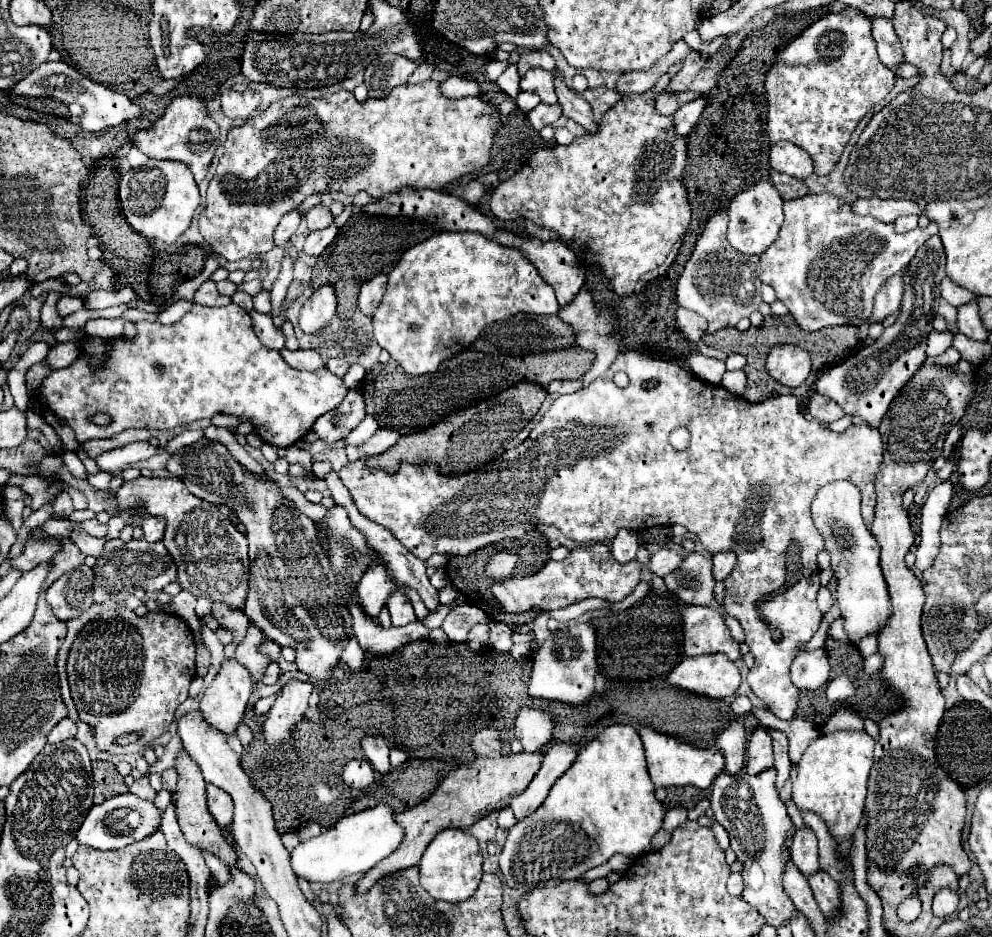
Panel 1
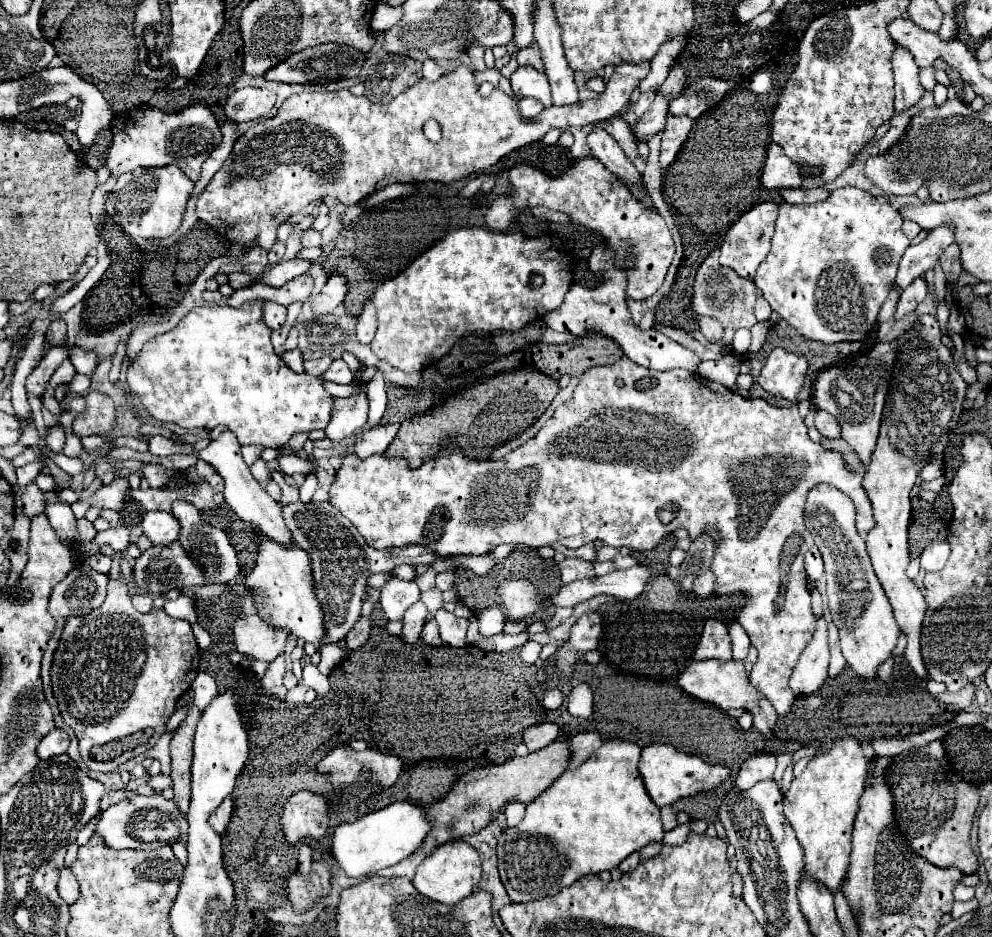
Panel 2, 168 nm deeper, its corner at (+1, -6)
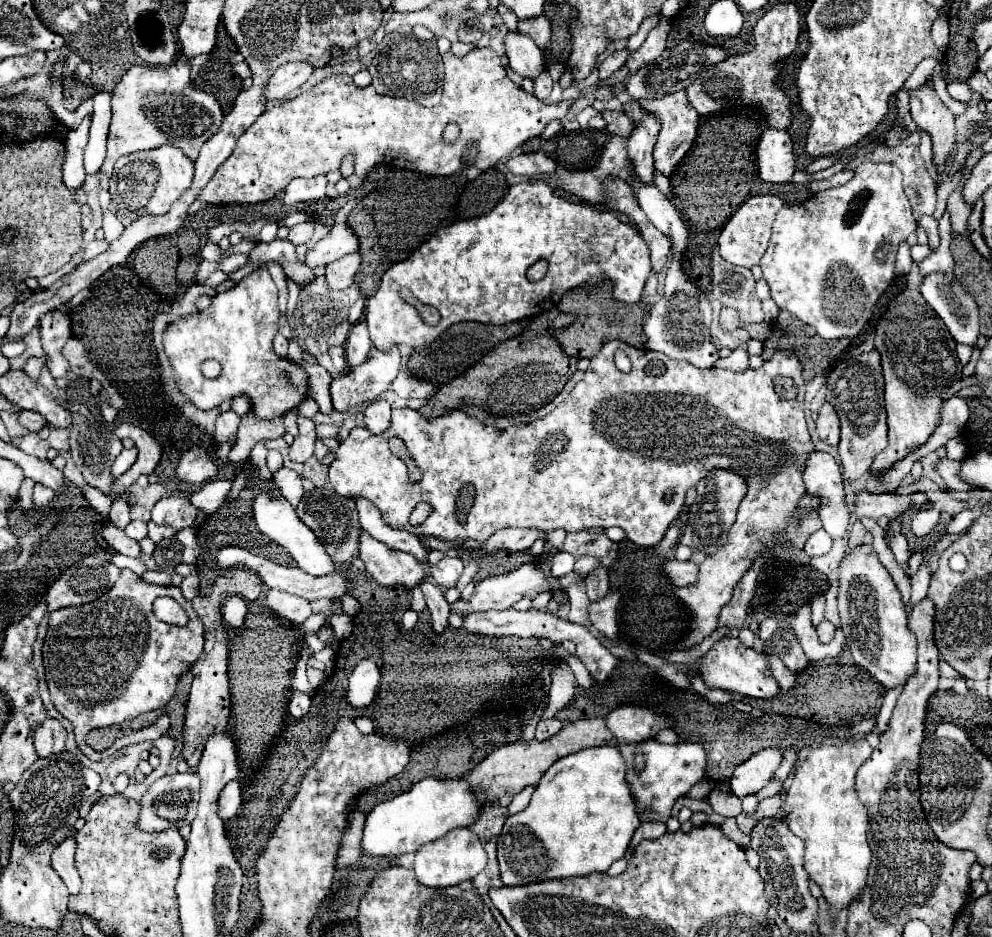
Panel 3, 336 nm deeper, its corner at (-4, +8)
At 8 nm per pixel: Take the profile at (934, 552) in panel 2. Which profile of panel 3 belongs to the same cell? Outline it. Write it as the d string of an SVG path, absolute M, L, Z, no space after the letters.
M963 510L961 514L957 514L953 520L951 520L951 524L947 526L947 534L961 534L961 532L965 532L971 524L973 524L973 520L975 520L975 514L971 512L971 510Z

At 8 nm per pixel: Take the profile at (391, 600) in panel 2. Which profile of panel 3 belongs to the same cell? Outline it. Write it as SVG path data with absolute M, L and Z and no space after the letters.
M361 530L361 536L359 536L359 558L363 560L365 564L365 570L385 588L395 588L395 586L405 586L405 588L415 588L423 578L435 578L435 580L459 580L461 572L463 572L463 562L459 558L453 558L455 562L455 576L449 576L449 572L445 574L445 566L453 566L451 562L449 564L437 564L437 566L431 566L431 564L421 564L413 554L407 554L407 552L397 552L393 548L389 548L387 544L383 542L377 542L369 532Z

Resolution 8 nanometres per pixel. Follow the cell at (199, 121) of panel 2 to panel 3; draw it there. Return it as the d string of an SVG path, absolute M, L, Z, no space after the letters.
M181 52L169 66L131 66L119 80L119 84L111 92L111 126L109 126L109 140L107 140L107 158L101 168L105 176L111 176L111 168L117 162L119 156L139 152L139 150L151 150L163 144L177 146L185 152L187 158L195 160L199 156L199 148L219 130L223 112L219 102L213 94L201 92L193 86L189 80L189 58Z

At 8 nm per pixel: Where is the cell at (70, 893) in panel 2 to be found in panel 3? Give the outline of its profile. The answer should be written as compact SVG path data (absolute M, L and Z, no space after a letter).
M73 838L63 840L51 854L51 866L59 874L59 878L65 882L69 892L79 894L81 892L81 878L75 868L73 854L75 854L75 840Z

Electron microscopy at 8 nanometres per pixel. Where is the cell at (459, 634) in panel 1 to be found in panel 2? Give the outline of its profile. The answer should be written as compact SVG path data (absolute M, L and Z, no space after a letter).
M494 606L494 608L488 608L488 610L478 612L476 620L478 620L478 632L480 632L482 636L490 638L490 636L502 632L506 618L504 618L504 614L500 612L500 608Z

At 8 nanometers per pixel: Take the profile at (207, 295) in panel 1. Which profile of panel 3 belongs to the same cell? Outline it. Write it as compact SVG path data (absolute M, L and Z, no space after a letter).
M211 238L207 240L207 244L205 244L205 248L203 248L203 252L201 252L201 254L203 254L203 258L205 258L205 260L211 260L211 262L219 262L219 260L223 258L221 248L219 248Z

